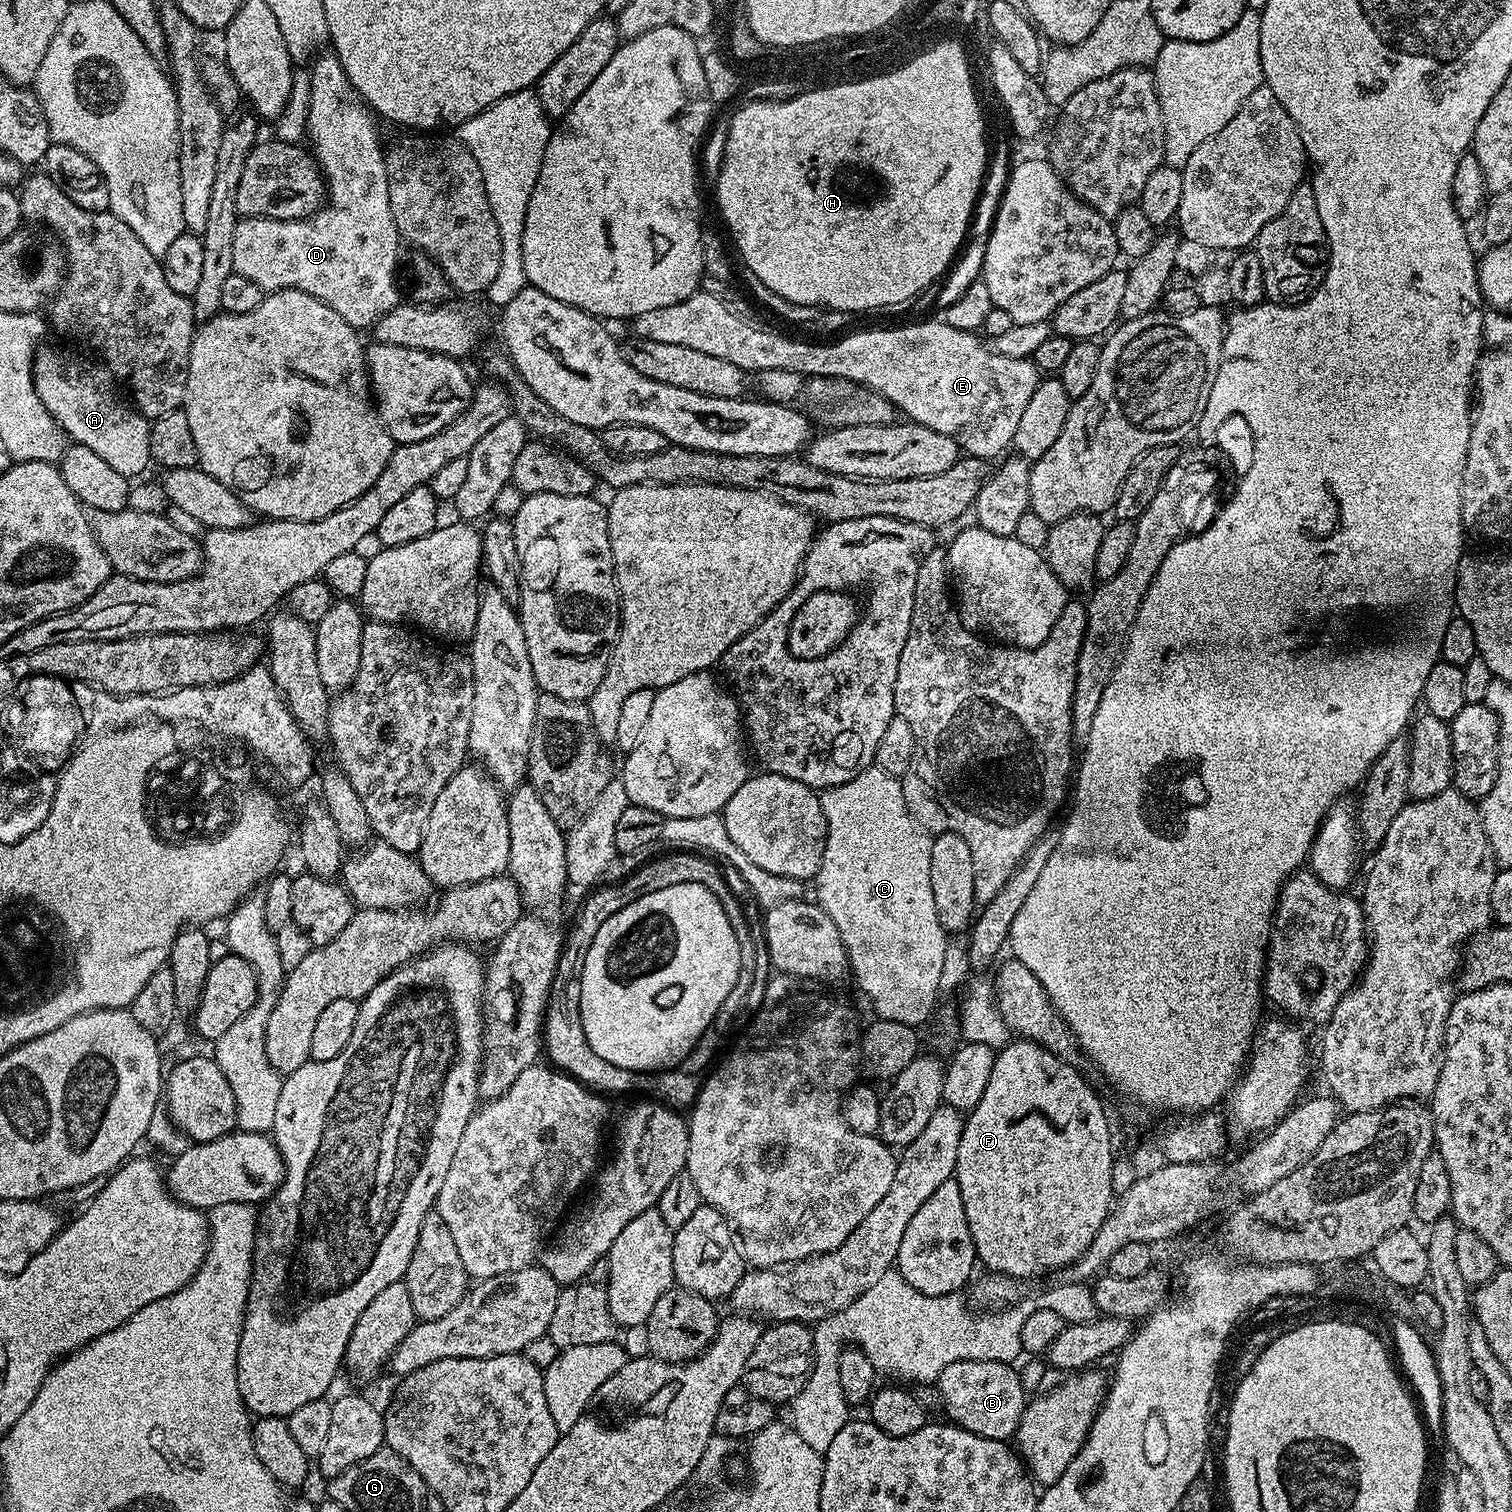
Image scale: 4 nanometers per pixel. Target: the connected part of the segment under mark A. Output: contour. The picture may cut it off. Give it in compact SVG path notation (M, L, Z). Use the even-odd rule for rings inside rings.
M41 347L32 362L32 381L36 387L36 393L42 402L42 406L46 406L49 414L64 429L65 437L69 441L82 446L90 446L90 450L94 450L94 454L99 454L104 461L110 462L110 466L114 466L114 470L118 470L118 474L136 478L135 476L144 467L149 467L150 464L149 417L137 412L125 397L124 401L116 393L118 384L112 373L103 363L97 362L95 359L92 360L83 360L80 356L71 356L70 353L63 352L60 348Z

